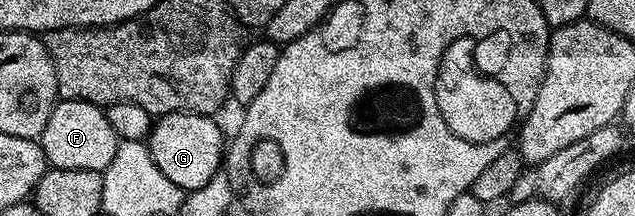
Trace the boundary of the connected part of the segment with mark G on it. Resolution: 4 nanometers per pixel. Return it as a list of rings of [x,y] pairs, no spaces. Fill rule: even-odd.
[[[176,111],[160,116],[149,131],[147,142],[151,157],[155,157],[155,165],[159,165],[159,170],[187,193],[207,185],[207,181],[222,170],[227,139],[221,136],[217,121],[207,115],[194,115],[191,111]]]

